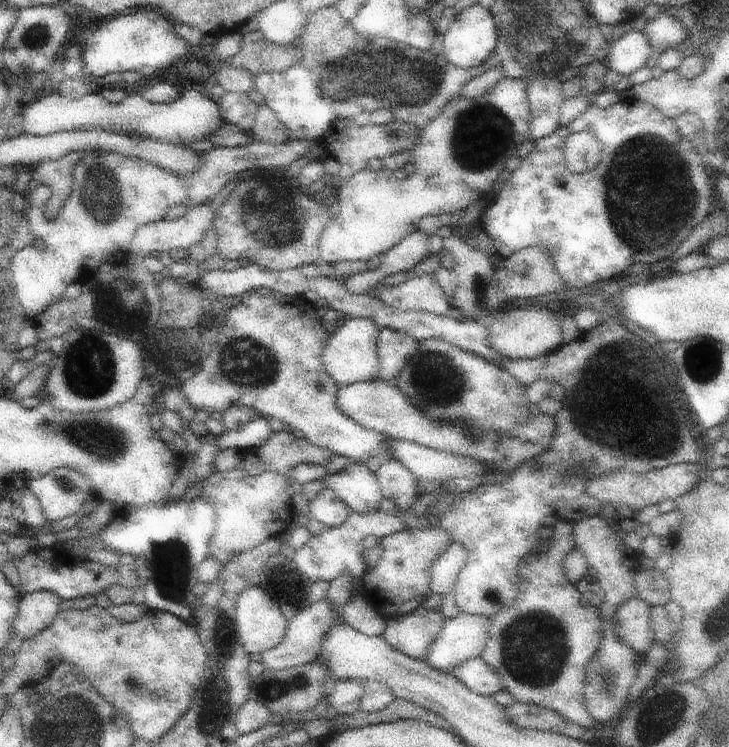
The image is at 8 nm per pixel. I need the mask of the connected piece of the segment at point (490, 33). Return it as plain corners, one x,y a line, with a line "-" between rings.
473,4
465,8
455,24
443,34
443,58
457,68
477,68
495,54
497,32
487,8

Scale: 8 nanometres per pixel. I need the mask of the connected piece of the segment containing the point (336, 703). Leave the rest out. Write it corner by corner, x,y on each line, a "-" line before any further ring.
337,680
333,684
329,698
329,706
337,712
337,716
351,716
355,710
361,710
361,698
365,692
365,682
357,680

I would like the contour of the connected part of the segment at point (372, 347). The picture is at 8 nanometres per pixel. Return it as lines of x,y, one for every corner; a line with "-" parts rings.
343,318
333,330
331,338
323,348
323,368
329,378
341,388
357,382
373,382
379,380
379,356
377,356
377,336
379,328
371,318

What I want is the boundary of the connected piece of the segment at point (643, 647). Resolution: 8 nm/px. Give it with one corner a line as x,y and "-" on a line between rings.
629,598
617,606
617,612
613,614
613,632
625,646
633,648
637,654
647,654
653,646
651,630
649,630
649,618
651,606
645,604
639,598

